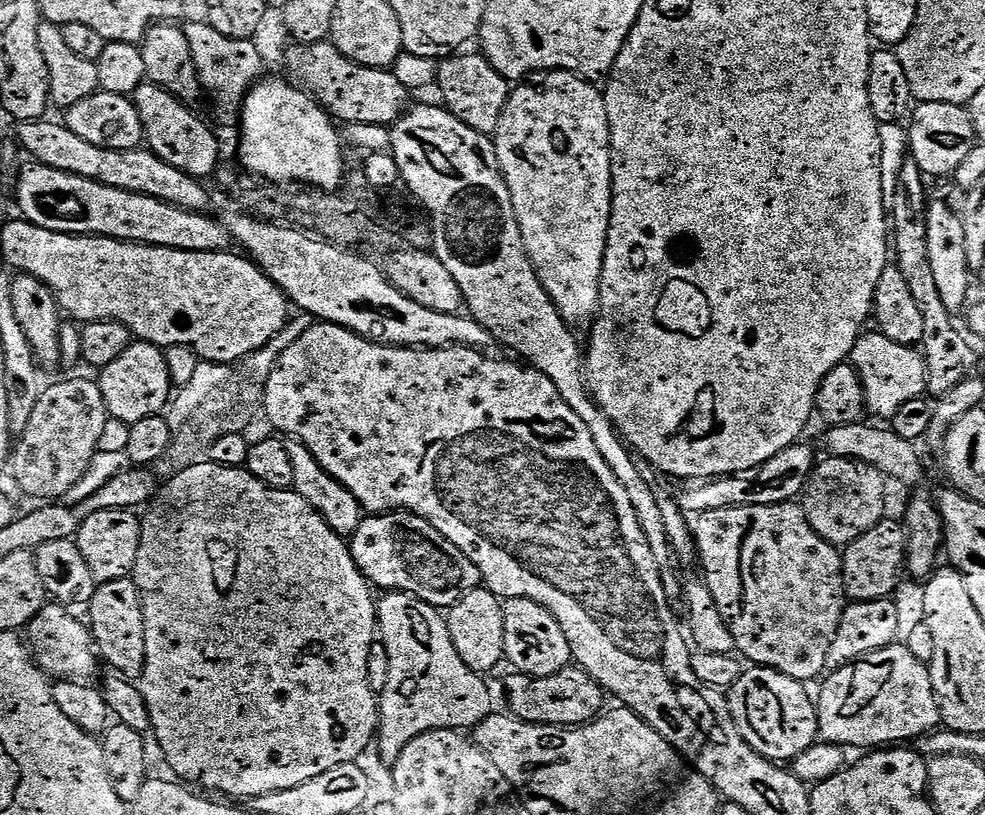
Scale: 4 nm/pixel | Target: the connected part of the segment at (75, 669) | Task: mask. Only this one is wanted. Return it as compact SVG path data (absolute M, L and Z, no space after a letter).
M59 602L45 603L41 612L28 625L26 636L29 636L27 639L37 663L49 677L87 681L96 672L96 660L98 664L96 641L92 639L91 627L68 612L71 611Z

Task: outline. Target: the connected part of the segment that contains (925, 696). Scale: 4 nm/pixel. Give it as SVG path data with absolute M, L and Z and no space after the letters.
M897 642L878 650L870 650L870 654L862 654L848 664L839 665L833 671L836 673L825 682L820 696L818 692L820 736L833 744L857 744L858 747L867 749L869 746L896 746L901 742L912 742L915 736L923 737L939 729L940 700L936 697L936 684L932 681L932 672L924 665L923 658L916 655L920 654L915 647L907 648L903 642Z

